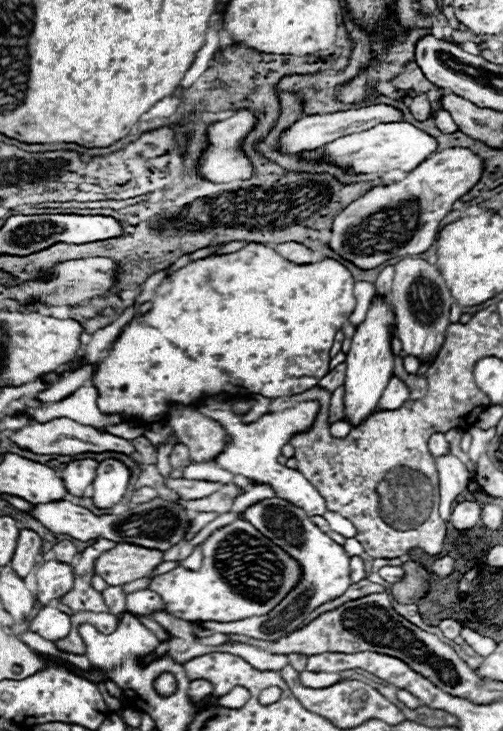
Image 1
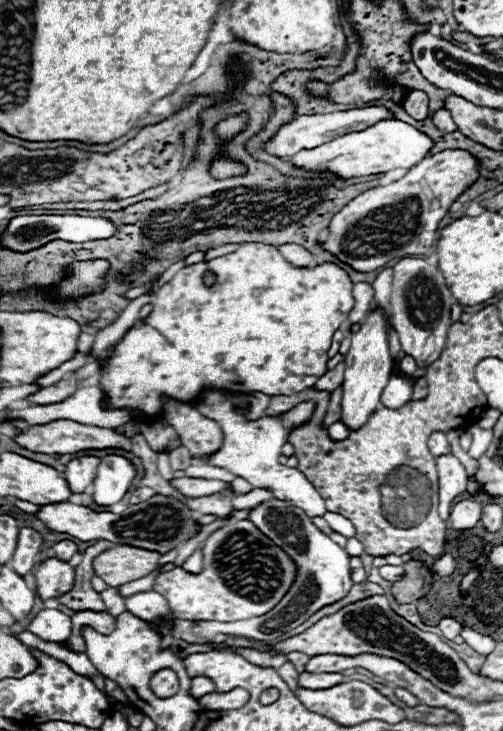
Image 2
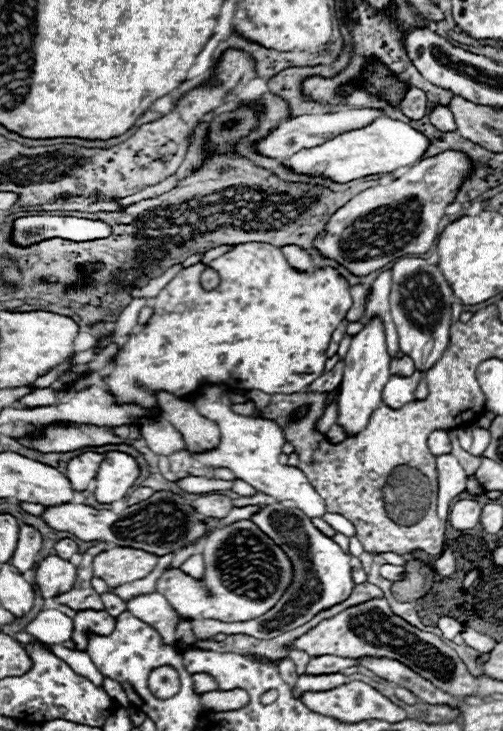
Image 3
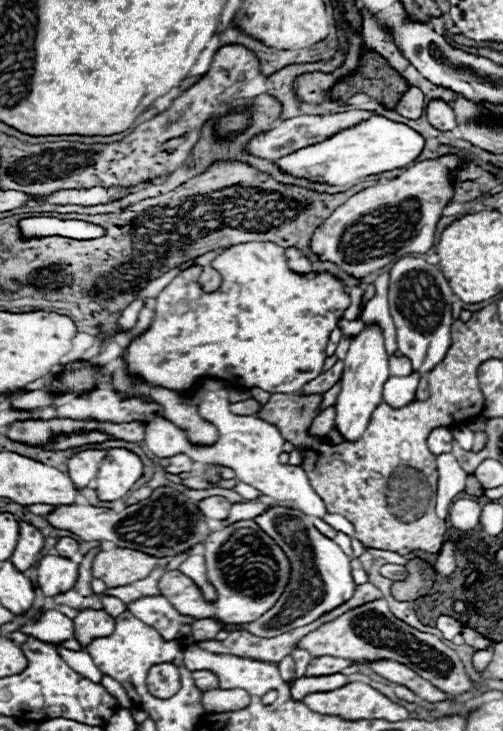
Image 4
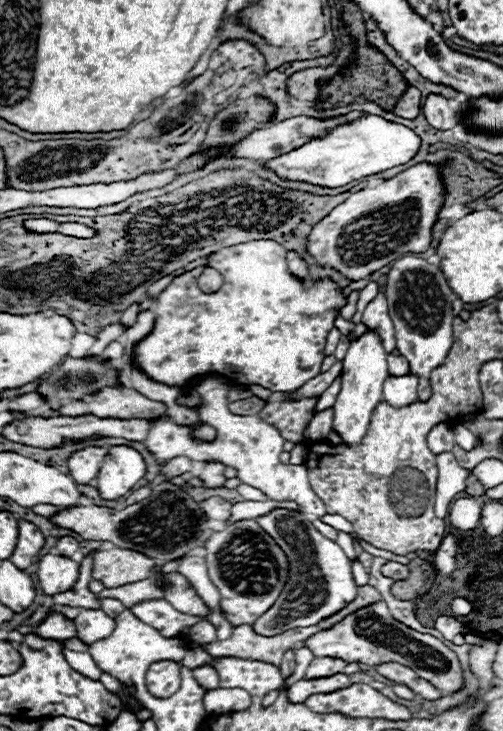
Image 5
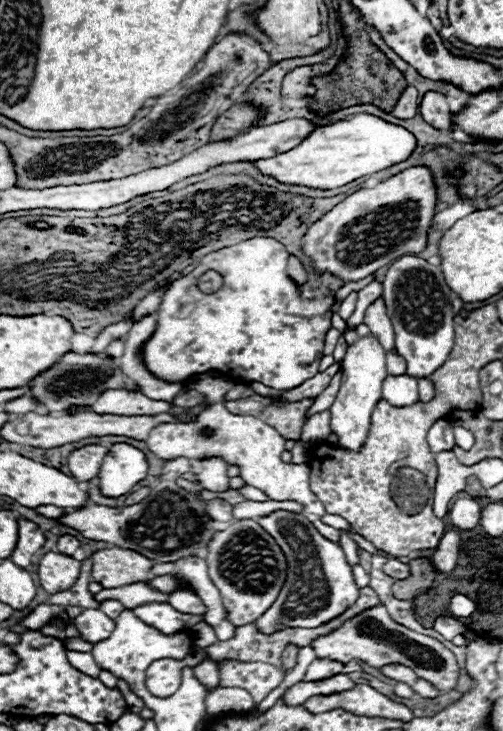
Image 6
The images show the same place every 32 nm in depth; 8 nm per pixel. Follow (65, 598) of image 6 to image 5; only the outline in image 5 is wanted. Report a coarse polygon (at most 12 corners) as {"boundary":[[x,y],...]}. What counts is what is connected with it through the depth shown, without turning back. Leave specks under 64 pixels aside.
{"boundary":[[92,554],[82,560],[78,582],[52,602],[78,608],[100,608],[88,588]]}

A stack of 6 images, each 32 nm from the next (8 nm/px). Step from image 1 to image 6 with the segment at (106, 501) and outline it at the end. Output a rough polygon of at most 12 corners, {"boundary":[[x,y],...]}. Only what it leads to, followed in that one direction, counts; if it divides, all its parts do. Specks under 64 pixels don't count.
{"boundary":[[112,444],[100,466],[100,488],[122,496],[148,473],[132,444]]}

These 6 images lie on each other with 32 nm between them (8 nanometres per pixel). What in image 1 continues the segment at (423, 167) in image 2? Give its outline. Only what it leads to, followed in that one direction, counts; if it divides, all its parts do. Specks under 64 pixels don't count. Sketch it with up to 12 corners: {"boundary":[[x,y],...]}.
{"boundary":[[446,148],[376,186],[332,222],[356,268],[426,252],[482,176]]}

